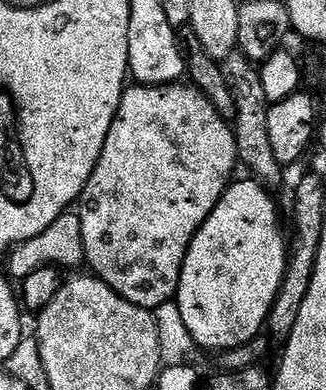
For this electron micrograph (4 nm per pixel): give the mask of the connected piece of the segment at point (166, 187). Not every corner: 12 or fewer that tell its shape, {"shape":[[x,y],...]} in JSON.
{"shape":[[131,84],[77,210],[158,311],[239,168],[193,84]]}

